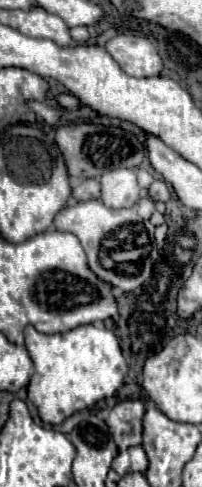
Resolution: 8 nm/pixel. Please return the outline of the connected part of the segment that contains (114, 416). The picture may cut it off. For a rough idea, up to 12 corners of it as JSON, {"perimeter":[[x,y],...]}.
{"perimeter":[[120,401],[106,417],[120,451],[142,443],[144,403]]}

